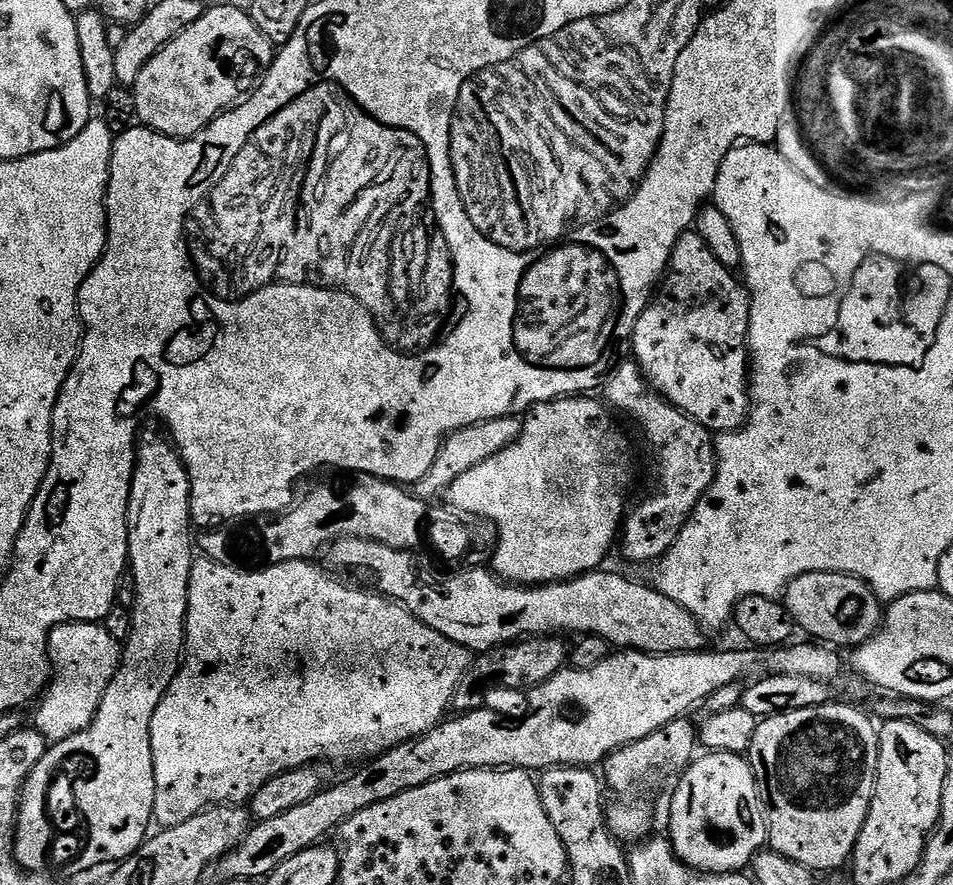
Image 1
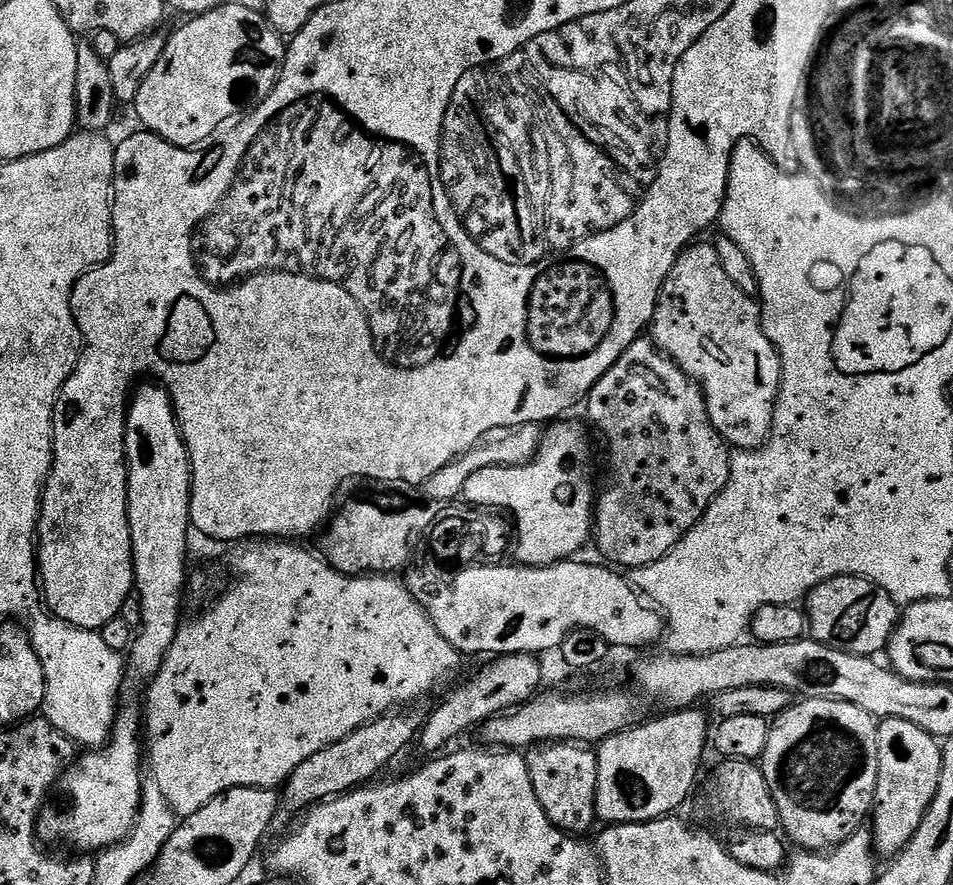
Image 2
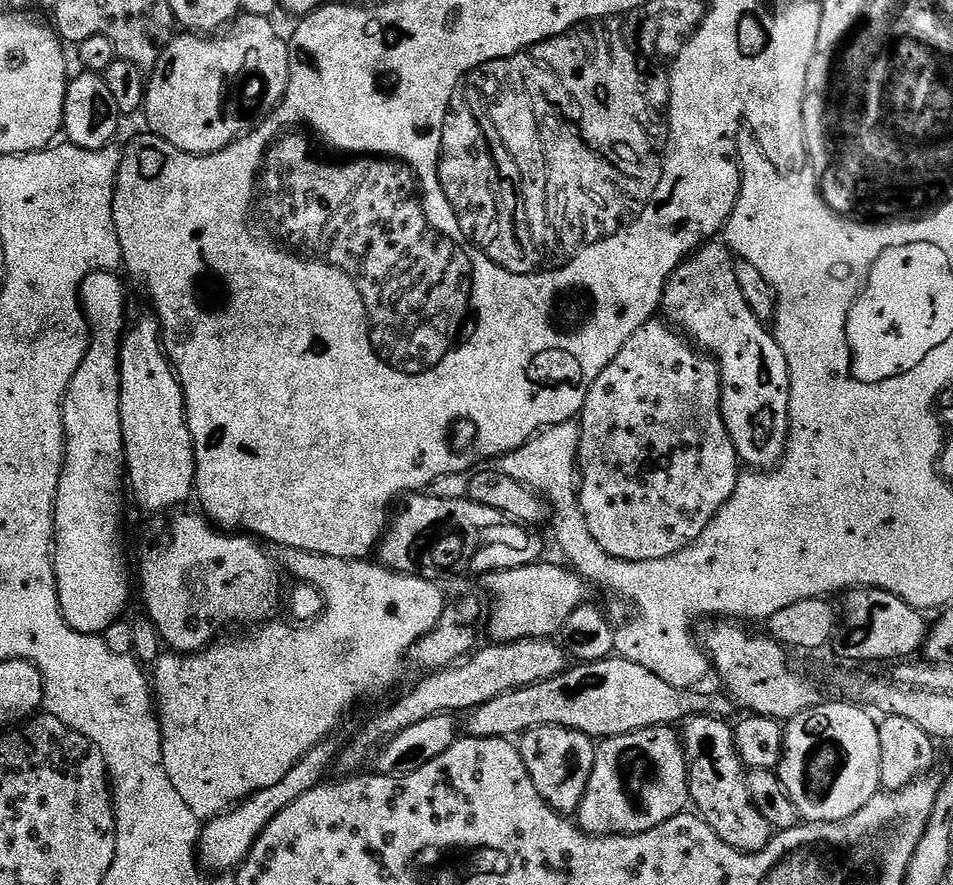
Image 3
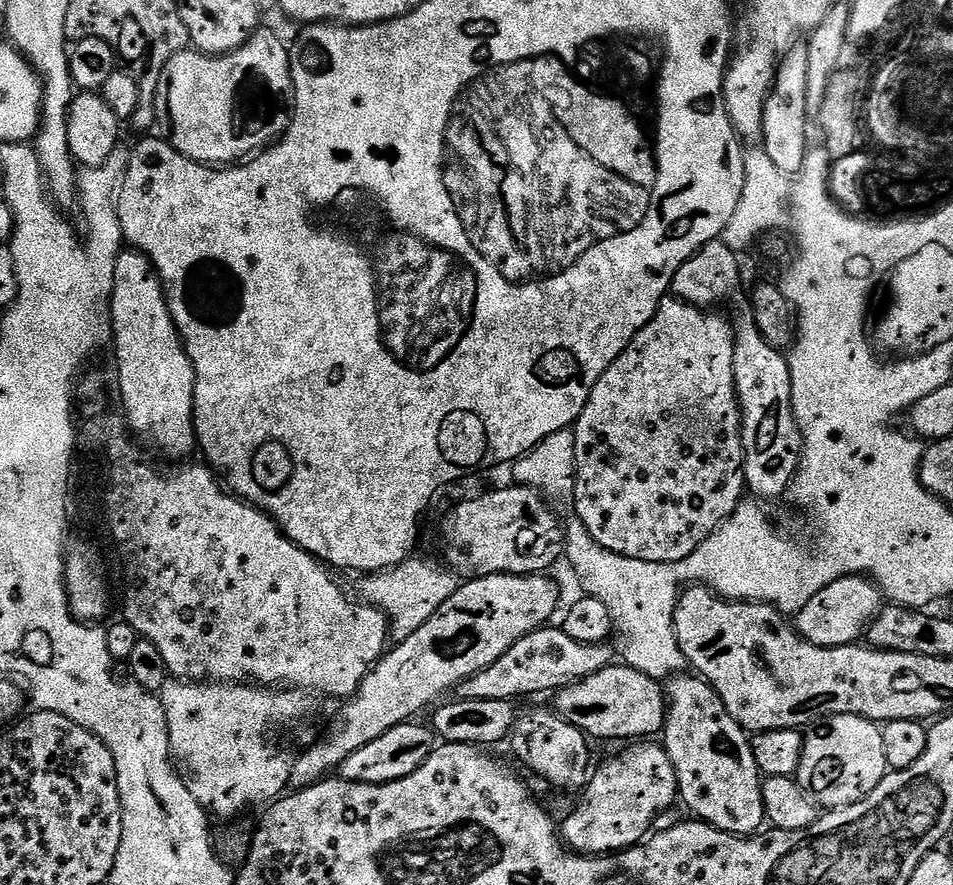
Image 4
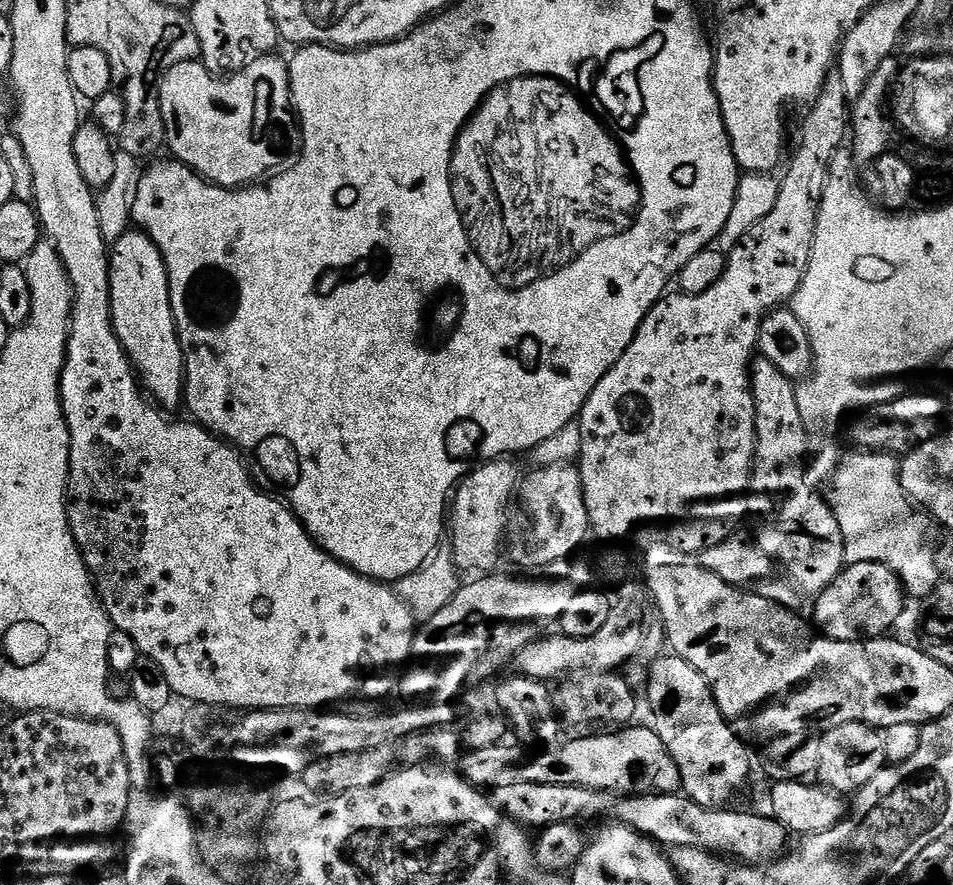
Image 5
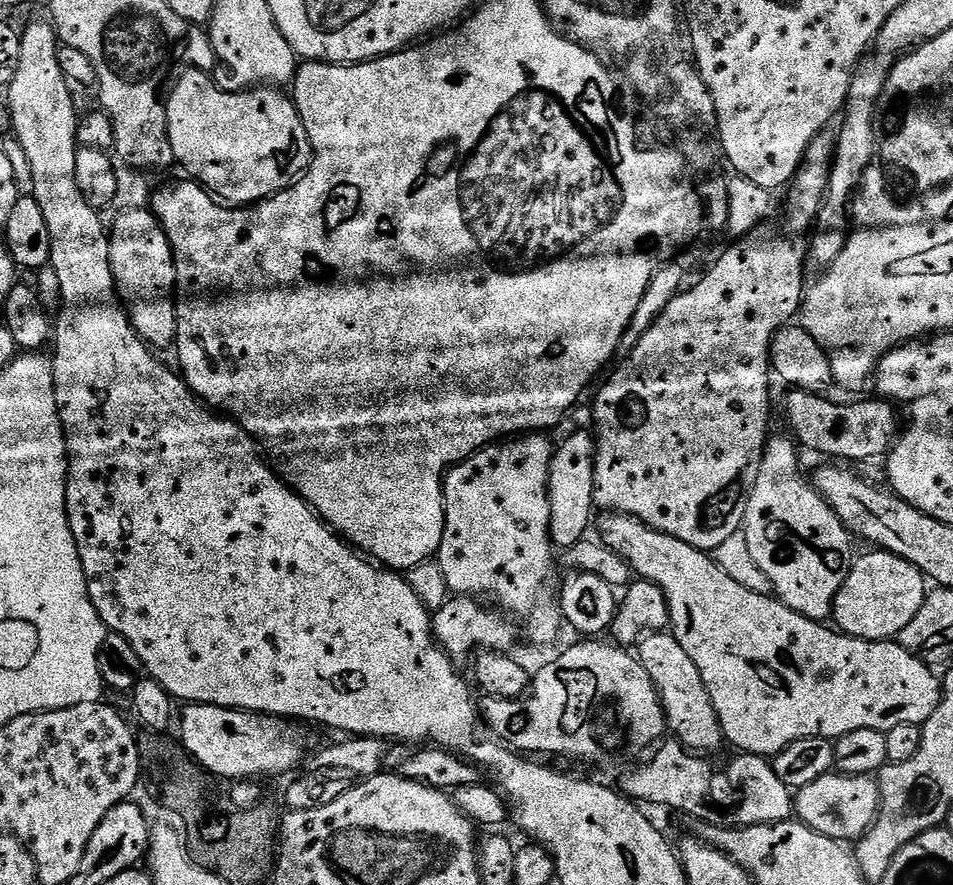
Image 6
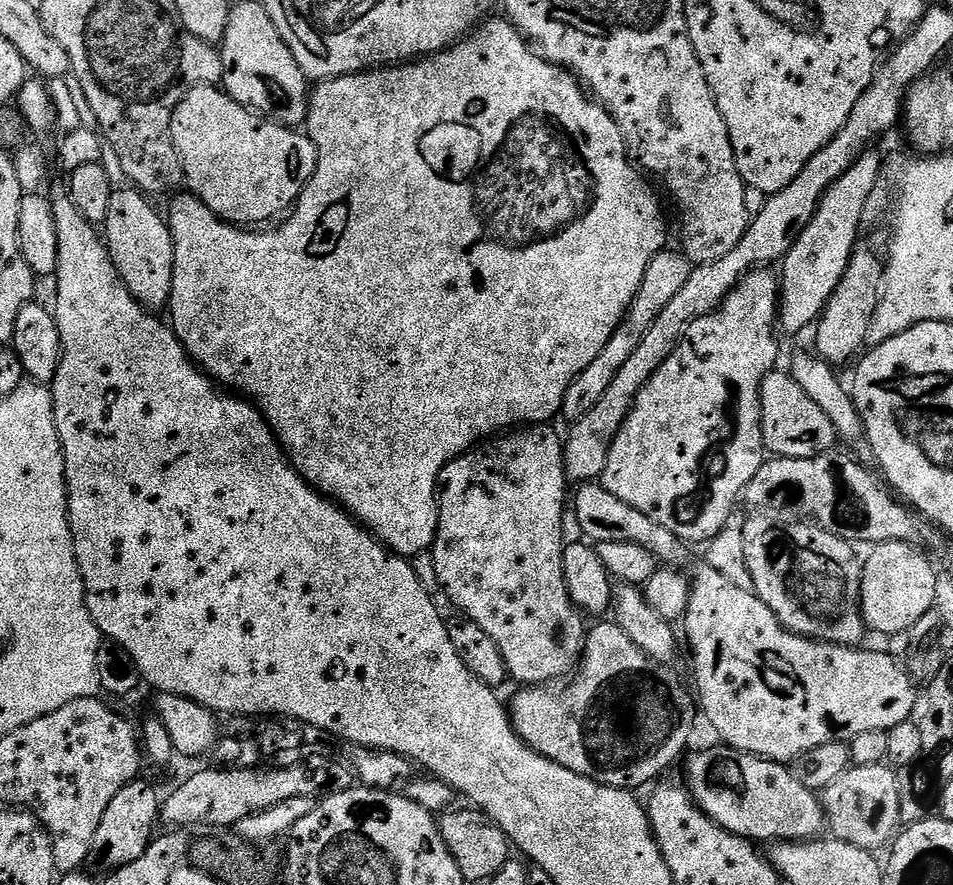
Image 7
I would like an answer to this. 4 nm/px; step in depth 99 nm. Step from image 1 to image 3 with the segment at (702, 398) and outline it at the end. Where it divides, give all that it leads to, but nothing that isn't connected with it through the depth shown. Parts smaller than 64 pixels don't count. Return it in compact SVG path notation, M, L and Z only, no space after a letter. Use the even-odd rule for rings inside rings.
M709 242L700 245L691 254L685 256L684 261L672 271L672 277L670 277L668 285L664 288L662 312L665 312L663 315L695 347L711 356L716 361L716 365L720 367L720 409L722 410L722 418L726 422L726 430L734 442L736 453L740 455L741 461L752 470L771 470L775 468L779 464L780 459L784 457L784 448L788 444L788 363L786 362L786 354L782 354L782 346L778 346L778 342L775 335L770 331L769 325L765 321L758 319L754 314L754 310L750 310L746 298L742 298L742 286L738 286L738 278L736 277L736 260L727 244L723 242Z

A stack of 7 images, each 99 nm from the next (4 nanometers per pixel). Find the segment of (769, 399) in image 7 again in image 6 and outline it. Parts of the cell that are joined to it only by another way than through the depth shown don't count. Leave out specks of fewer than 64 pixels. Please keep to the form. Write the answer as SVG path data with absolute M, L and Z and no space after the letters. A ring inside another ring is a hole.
M792 390L787 393L784 412L788 415L791 435L805 449L833 456L836 462L868 460L871 456L887 457L892 451L901 431L902 420L896 417L897 409L883 398L860 400L857 404L835 404L824 394Z

